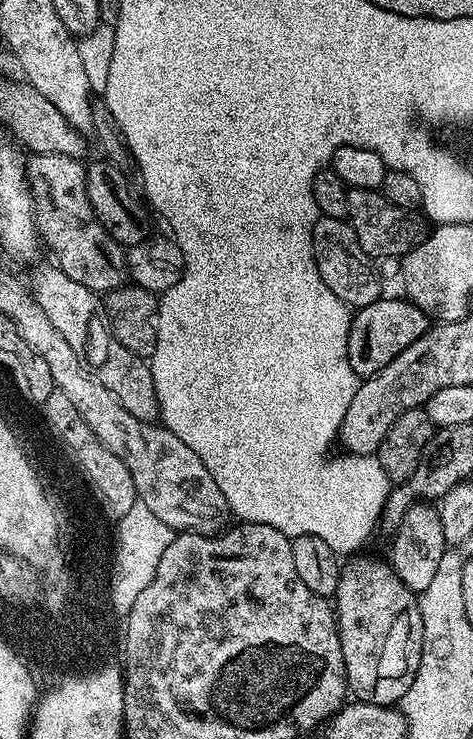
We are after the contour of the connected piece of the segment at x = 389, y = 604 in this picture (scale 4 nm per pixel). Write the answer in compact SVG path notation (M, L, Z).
M364 554L353 555L341 567L338 590L334 597L336 626L340 630L348 690L361 704L396 706L406 694L406 690L410 690L422 658L424 627L420 617L420 601L417 593L411 592L402 582L402 578L398 578L387 559L371 560L370 557L362 555Z

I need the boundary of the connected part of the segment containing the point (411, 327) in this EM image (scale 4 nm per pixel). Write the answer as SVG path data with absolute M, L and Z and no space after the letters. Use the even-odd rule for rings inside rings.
M406 298L399 299L375 300L373 304L359 309L352 316L352 325L348 331L348 357L356 377L367 378L376 375L386 366L390 366L390 362L394 362L394 358L398 358L398 354L402 354L402 350L410 346L410 342L422 338L422 334L428 331L428 315L418 310L418 306L414 306Z

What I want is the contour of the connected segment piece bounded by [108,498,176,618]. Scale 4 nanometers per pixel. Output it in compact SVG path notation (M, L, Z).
M139 498L133 506L130 506L129 513L124 514L118 521L116 528L118 528L118 544L116 550L114 548L113 564L109 573L108 604L120 618L126 618L134 606L135 598L138 598L154 580L154 573L158 570L158 562L161 561L163 551L170 546L176 532L155 517L150 508Z

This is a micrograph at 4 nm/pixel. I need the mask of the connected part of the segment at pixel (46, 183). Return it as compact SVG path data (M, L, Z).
M32 154L27 157L26 171L28 173L28 189L32 191L32 209L36 215L36 231L45 249L52 251L51 259L55 267L62 269L74 282L82 282L92 292L107 294L115 288L121 288L129 283L128 257L123 244L118 243L114 237L102 226L102 222L90 204L86 192L86 168L81 161L66 158L66 154Z

